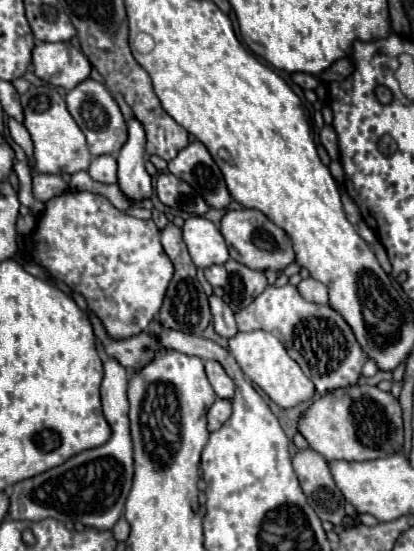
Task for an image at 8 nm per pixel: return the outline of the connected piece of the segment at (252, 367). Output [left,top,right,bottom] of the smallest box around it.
[229,330,315,408]

